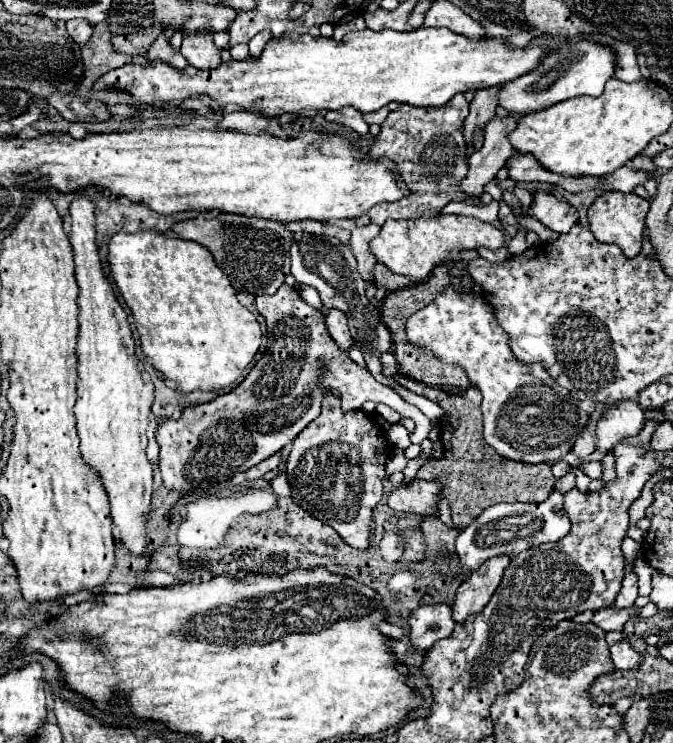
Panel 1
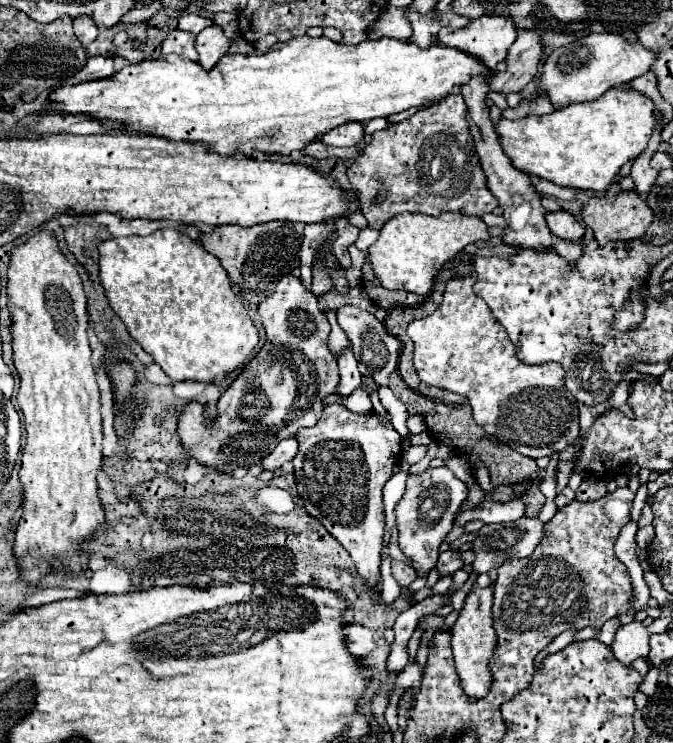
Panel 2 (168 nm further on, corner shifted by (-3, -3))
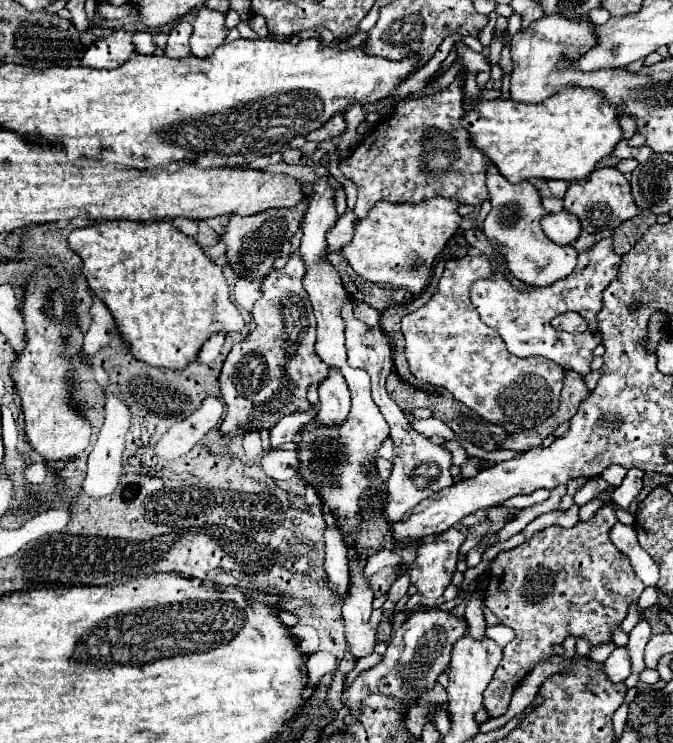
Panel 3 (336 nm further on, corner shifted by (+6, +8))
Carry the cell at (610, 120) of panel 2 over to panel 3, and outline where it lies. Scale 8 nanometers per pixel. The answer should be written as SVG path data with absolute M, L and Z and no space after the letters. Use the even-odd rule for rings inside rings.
M570 87L560 91L558 95L538 103L538 105L526 105L516 103L512 99L494 99L486 101L480 99L476 103L476 109L468 111L462 117L464 129L468 129L472 143L488 155L488 159L498 167L498 171L510 181L518 183L522 179L564 179L564 181L582 181L586 179L598 161L608 157L618 141L624 139L624 133L618 123L618 107L614 103L608 103L604 99L604 93L596 89L584 89L584 87Z

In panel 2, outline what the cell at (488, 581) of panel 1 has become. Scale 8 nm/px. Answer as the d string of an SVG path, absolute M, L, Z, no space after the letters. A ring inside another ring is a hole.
M493 586L489 588L475 588L467 600L463 610L459 612L459 618L455 626L451 628L451 646L453 646L453 658L457 666L457 674L461 678L463 692L471 700L481 700L489 694L493 676L489 670L489 660L493 658L495 646L497 646L497 634L493 630L493 618L491 618L491 604L493 604Z

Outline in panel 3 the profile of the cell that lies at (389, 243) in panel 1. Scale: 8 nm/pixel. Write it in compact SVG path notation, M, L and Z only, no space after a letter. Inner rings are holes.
M436 197L416 205L388 201L376 203L368 217L356 223L354 239L342 249L342 253L362 279L380 287L400 287L412 295L420 295L430 279L430 267L438 251L442 251L460 223L458 203L452 199Z

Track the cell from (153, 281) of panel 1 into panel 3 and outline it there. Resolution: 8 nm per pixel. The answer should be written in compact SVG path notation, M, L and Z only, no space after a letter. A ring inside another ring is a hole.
M102 221L68 235L70 247L84 261L84 277L88 287L114 315L122 337L128 341L136 359L166 369L184 369L194 361L202 345L214 335L230 335L244 327L244 319L228 299L228 285L222 269L210 261L202 247L188 235L180 233L170 221Z

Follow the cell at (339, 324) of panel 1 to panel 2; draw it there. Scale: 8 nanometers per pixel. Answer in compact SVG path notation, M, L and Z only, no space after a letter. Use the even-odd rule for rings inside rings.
M345 352L339 356L337 360L339 364L339 384L337 384L337 396L351 396L353 390L357 390L361 386L361 372L357 370L357 360L353 356L353 352Z

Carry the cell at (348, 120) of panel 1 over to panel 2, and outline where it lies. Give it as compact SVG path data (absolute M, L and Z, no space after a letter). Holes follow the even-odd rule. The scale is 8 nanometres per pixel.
M341 124L341 128L333 128L323 136L325 146L359 146L363 142L363 126L361 124Z

